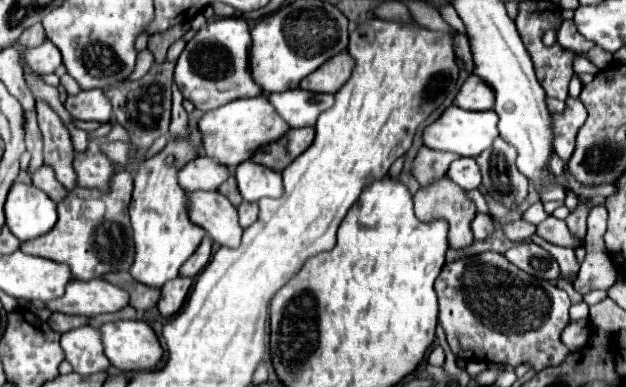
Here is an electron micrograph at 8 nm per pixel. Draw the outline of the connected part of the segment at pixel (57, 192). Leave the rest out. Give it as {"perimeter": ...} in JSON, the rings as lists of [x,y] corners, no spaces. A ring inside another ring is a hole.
{"perimeter":[[[41,166],[41,168],[35,170],[35,174],[31,178],[33,178],[33,186],[39,188],[39,190],[43,190],[53,202],[61,202],[65,198],[67,190],[57,182],[53,168]]]}

